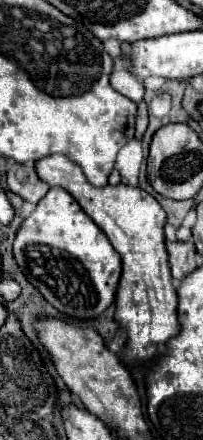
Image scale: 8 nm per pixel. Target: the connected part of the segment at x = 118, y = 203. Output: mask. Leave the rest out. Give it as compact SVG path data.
M47 155L35 163L39 179L49 187L67 189L81 209L103 229L115 251L121 255L123 273L117 289L115 321L125 331L127 341L123 345L123 363L143 363L161 355L167 341L179 333L177 321L177 291L171 283L169 255L165 247L165 223L167 213L157 199L133 185L105 185L95 187L87 181L83 171L65 155Z

